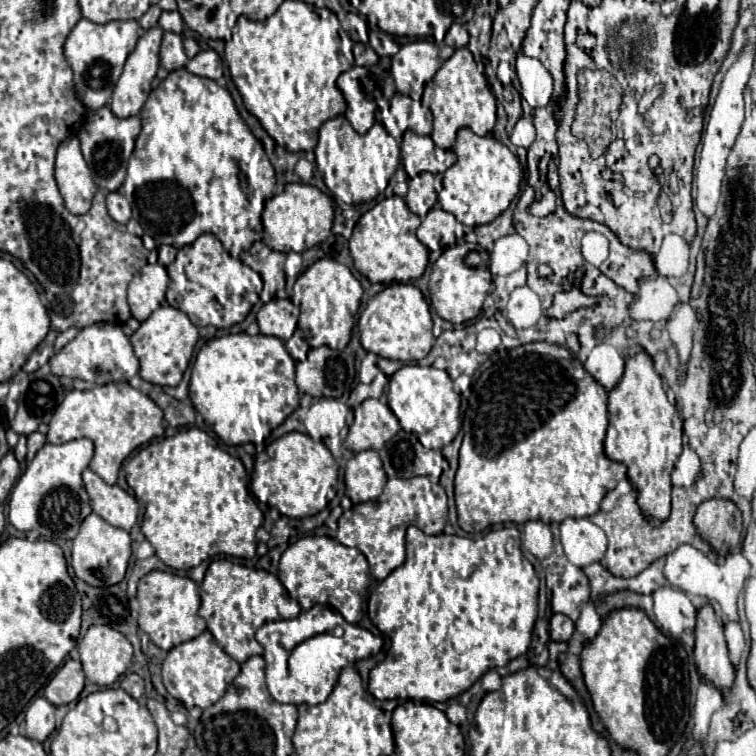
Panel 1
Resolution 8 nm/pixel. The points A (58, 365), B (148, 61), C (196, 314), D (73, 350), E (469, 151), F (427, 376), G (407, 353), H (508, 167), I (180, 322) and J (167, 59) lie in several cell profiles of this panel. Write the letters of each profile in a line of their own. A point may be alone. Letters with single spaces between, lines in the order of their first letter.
A D
B
C
E H
F
G
I
J

